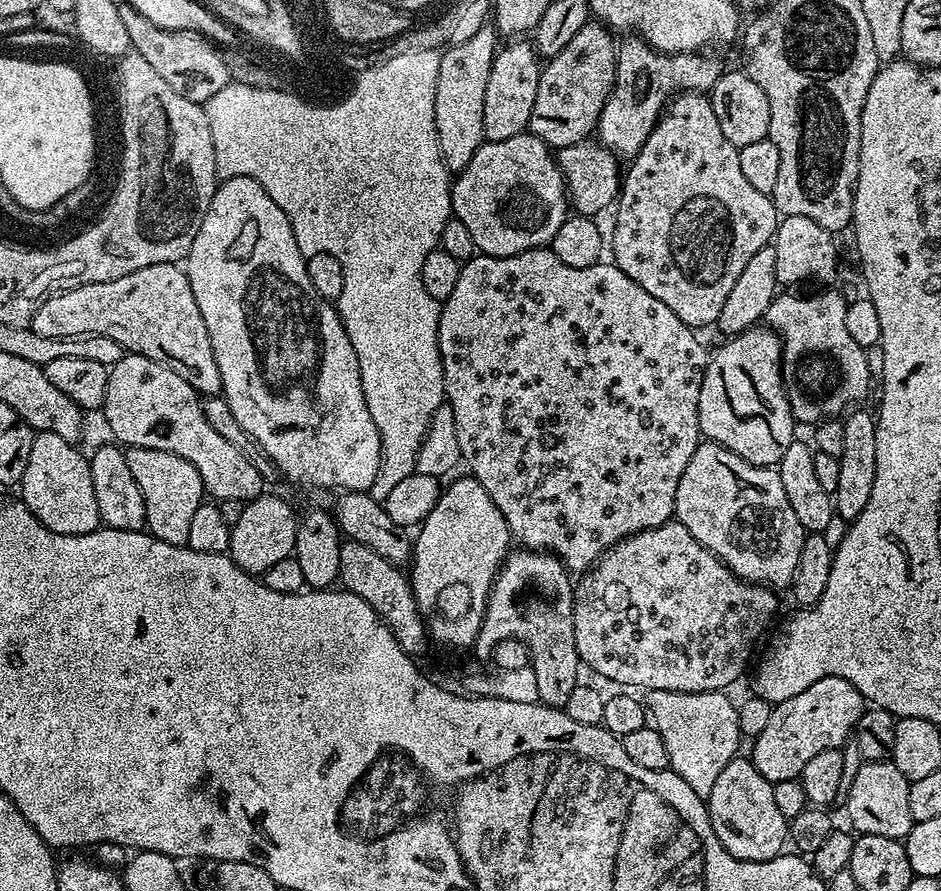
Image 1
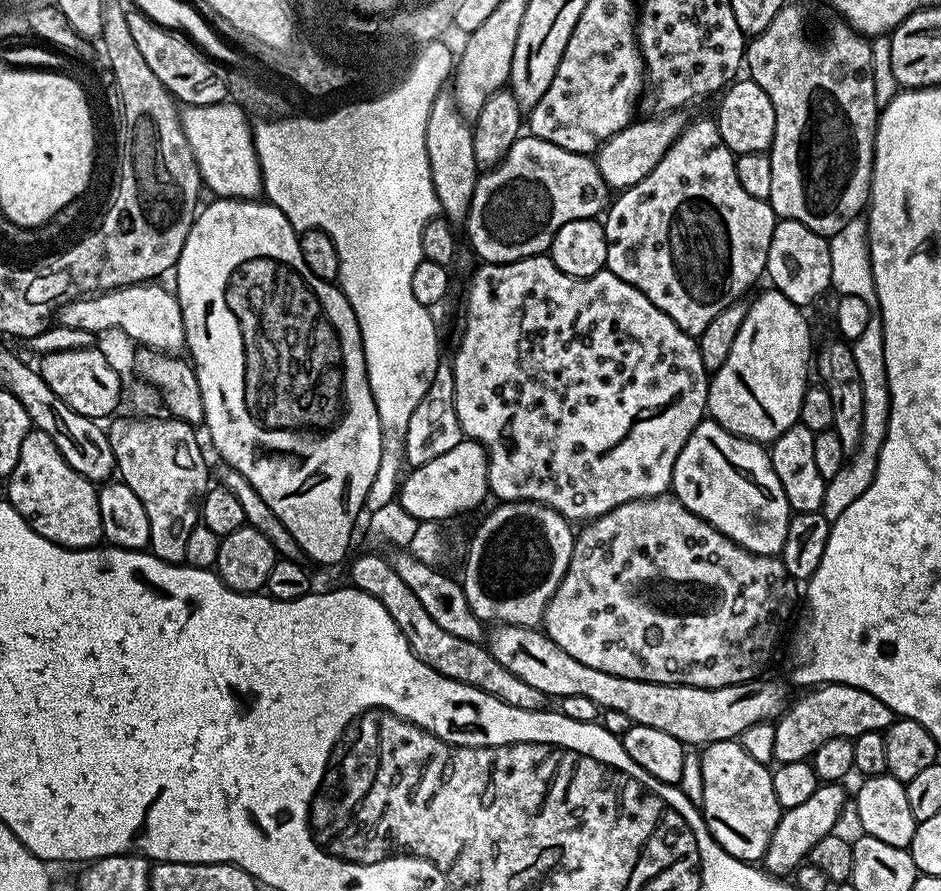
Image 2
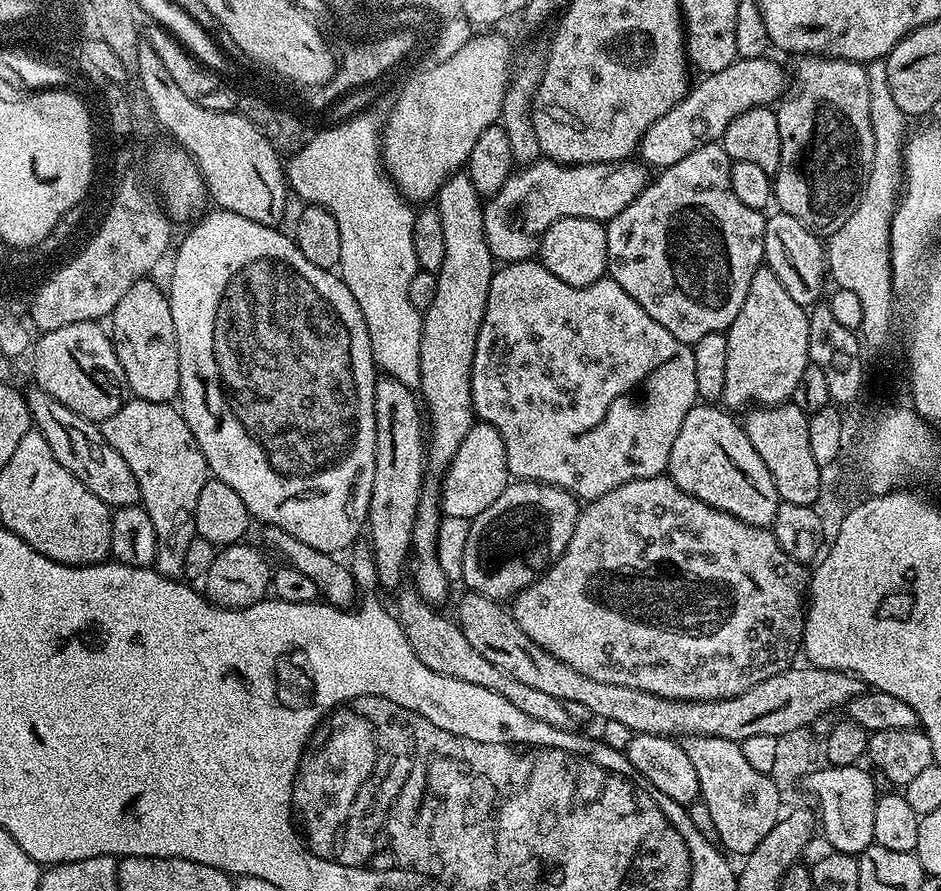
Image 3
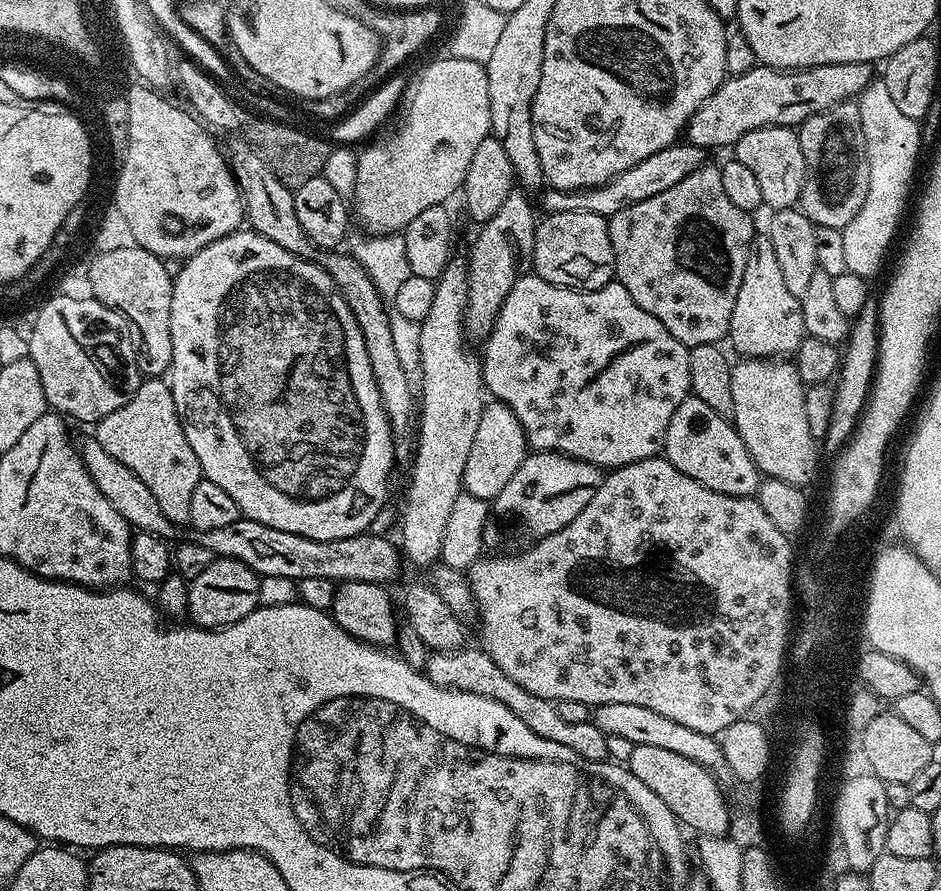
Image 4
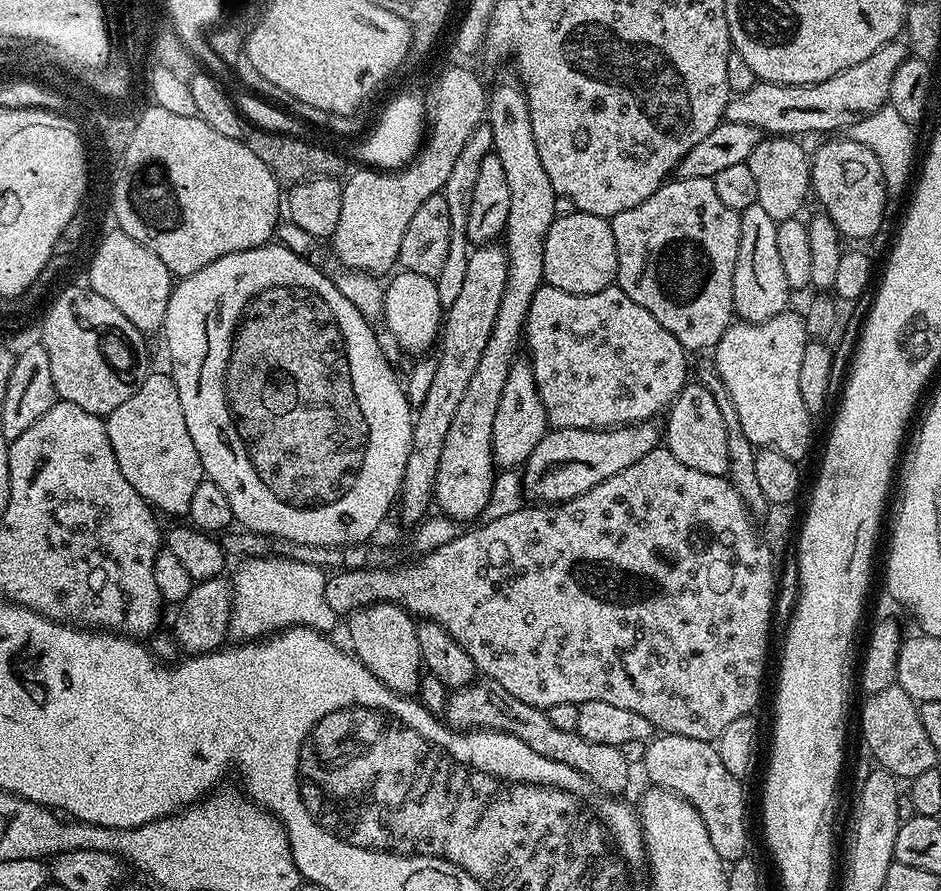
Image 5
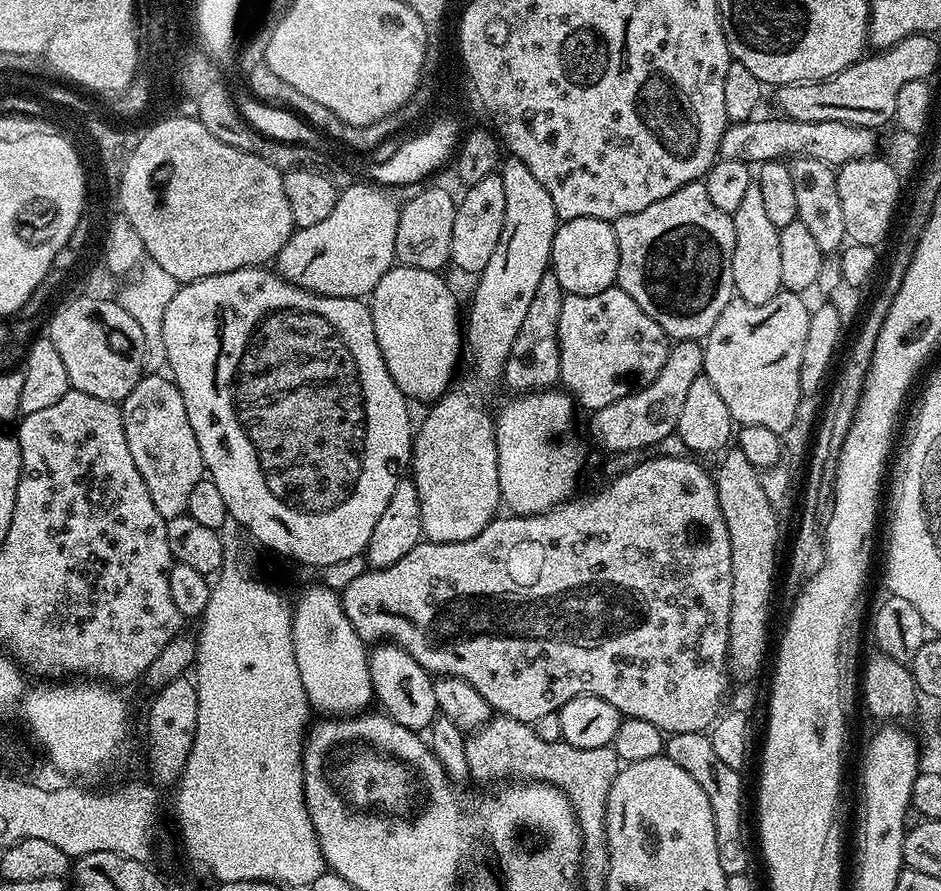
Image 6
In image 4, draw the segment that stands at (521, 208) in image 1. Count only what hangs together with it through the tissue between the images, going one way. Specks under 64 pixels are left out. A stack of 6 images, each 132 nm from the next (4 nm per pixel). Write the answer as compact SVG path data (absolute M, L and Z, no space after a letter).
M687 142L671 144L666 150L658 150L658 154L650 154L650 158L642 158L638 166L630 166L630 170L622 170L610 182L599 184L596 188L585 188L583 192L557 192L548 190L543 193L545 213L550 212L589 212L610 218L625 204L646 202L646 198L654 198L654 194L662 194L662 190L670 190L674 182L682 182L686 174L692 174L706 163L705 149Z

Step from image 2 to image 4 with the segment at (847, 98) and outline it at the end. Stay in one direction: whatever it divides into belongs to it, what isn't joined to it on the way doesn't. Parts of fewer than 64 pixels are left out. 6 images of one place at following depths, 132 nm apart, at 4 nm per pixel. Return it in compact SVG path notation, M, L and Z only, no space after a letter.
M846 99L838 106L830 106L818 114L814 114L809 120L799 125L800 146L802 158L806 160L806 176L802 182L802 192L798 201L799 211L803 212L817 229L836 228L842 230L862 210L862 202L866 200L868 189L868 159L866 158L866 146L862 134L862 118L860 117L859 103Z

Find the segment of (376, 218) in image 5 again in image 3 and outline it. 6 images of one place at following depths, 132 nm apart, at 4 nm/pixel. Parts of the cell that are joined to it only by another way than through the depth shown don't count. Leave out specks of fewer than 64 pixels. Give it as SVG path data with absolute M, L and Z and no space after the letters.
M500 30L473 35L465 46L402 90L382 124L382 159L405 200L428 202L446 178L465 167L482 130L497 123L514 67L512 44Z

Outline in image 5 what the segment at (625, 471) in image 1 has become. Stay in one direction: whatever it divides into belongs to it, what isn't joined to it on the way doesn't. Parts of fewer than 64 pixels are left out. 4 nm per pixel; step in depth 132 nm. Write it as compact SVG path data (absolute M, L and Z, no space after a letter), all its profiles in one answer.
M544 284L530 302L522 340L526 345L526 352L528 348L527 359L531 363L534 382L538 386L538 396L542 398L542 406L552 428L614 428L651 421L660 411L661 415L671 405L690 380L689 353L680 345L678 338L674 338L674 334L670 334L670 330L666 330L666 326L662 326L662 322L658 322L658 318L654 318L650 310L642 310L642 306L638 306L638 302L634 302L634 298L627 296L618 286L603 288L594 294L570 294L566 290L558 290L554 286Z

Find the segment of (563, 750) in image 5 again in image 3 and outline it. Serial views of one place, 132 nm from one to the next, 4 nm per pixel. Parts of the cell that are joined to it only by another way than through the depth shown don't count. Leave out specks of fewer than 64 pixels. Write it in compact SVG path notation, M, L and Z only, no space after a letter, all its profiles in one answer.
M414 590L408 592L401 591L400 597L396 600L394 615L400 621L402 630L418 658L430 666L438 674L446 678L458 678L458 682L470 682L470 686L486 686L486 690L494 690L494 694L502 694L510 706L518 706L522 714L530 714L530 718L538 718L538 722L546 722L546 726L554 726L554 730L566 730L567 732L577 731L578 725L574 718L566 710L564 701L554 698L551 694L545 694L535 686L526 686L518 682L518 678L510 678L506 670L498 670L494 662L482 658L470 642L466 642L466 634L462 634L459 623L455 619L447 620L443 616L443 611L437 610L433 605L426 601Z

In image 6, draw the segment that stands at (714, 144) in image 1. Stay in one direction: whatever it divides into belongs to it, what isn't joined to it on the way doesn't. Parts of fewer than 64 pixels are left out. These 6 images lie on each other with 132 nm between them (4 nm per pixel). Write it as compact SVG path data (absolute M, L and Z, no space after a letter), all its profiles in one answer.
M703 182L682 186L674 194L662 198L662 202L638 210L638 214L618 218L614 227L618 238L618 287L630 294L673 341L703 341L708 337L710 330L714 330L714 322L718 322L718 314L722 314L734 299L734 222L729 213L718 210L718 206L710 202Z

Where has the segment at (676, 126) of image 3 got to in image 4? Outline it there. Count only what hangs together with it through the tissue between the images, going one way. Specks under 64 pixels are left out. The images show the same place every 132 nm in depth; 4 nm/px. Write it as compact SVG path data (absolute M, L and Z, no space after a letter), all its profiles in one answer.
M838 62L837 64L827 64L826 66L814 66L813 68L801 68L799 70L777 70L767 66L757 66L749 70L746 74L728 76L698 106L698 110L690 118L686 129L687 143L698 146L705 150L711 148L724 148L735 145L736 139L750 130L758 130L766 126L786 126L796 128L809 120L814 114L826 110L830 106L838 106L844 100L859 97L860 93L866 90L866 86L874 78L873 65L862 62Z

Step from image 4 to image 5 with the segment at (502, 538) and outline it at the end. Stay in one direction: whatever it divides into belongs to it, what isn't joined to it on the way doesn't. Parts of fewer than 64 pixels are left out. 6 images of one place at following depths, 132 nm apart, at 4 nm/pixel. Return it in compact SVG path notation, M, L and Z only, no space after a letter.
M645 422L614 428L552 428L534 446L522 468L525 493L537 496L548 506L578 498L586 490L614 478L618 470L634 466L638 458L646 458L650 450L661 447L662 428L656 422Z

